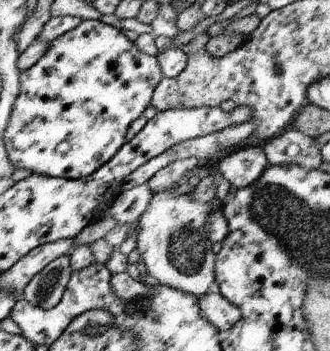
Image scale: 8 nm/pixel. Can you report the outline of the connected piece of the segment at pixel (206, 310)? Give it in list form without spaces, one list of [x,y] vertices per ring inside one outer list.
[[[208,291],[206,295],[200,295],[198,305],[206,321],[212,322],[223,335],[232,329],[236,321],[240,319],[240,309],[232,305],[220,293]]]

